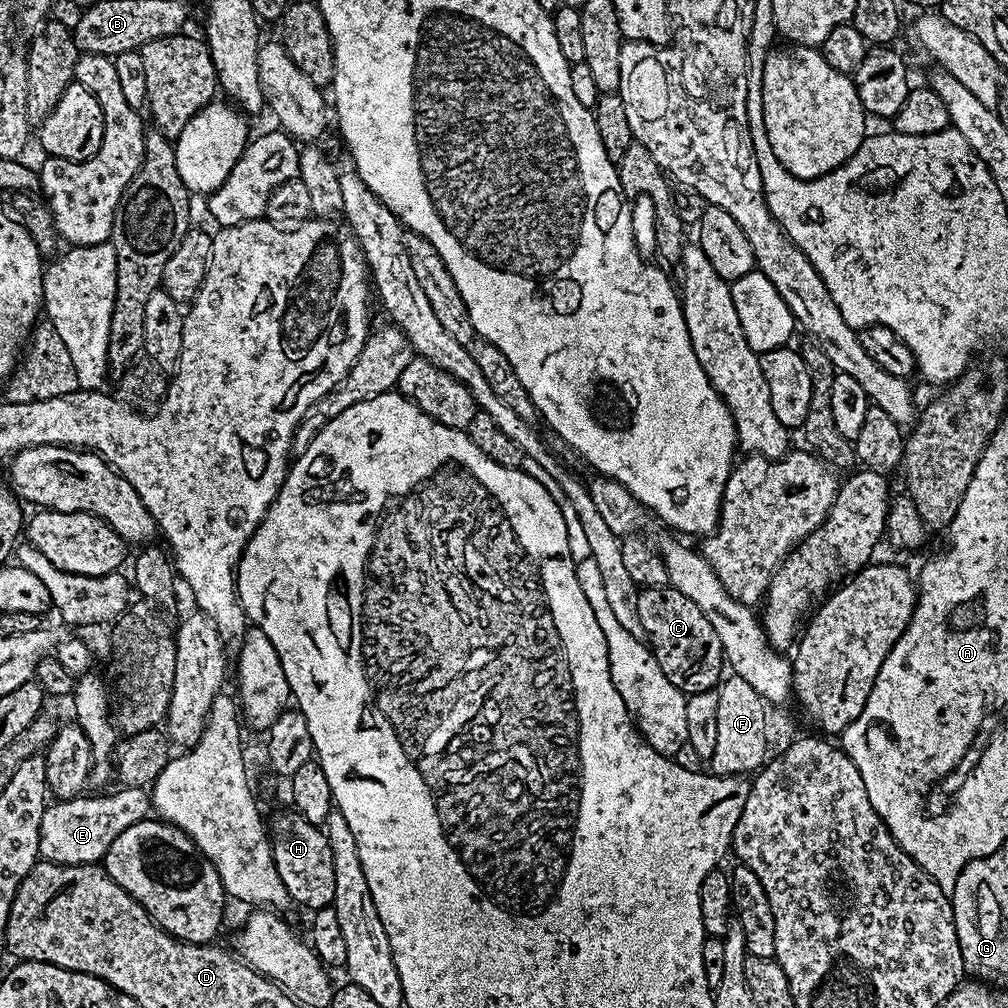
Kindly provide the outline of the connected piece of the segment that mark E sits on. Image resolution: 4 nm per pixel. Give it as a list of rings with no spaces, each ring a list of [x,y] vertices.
[[[117,787],[117,792],[109,796],[104,794],[81,794],[73,800],[56,800],[45,807],[40,827],[40,855],[50,864],[94,864],[103,861],[104,855],[110,850],[110,842],[122,834],[130,826],[150,816],[150,796],[144,788]]]

